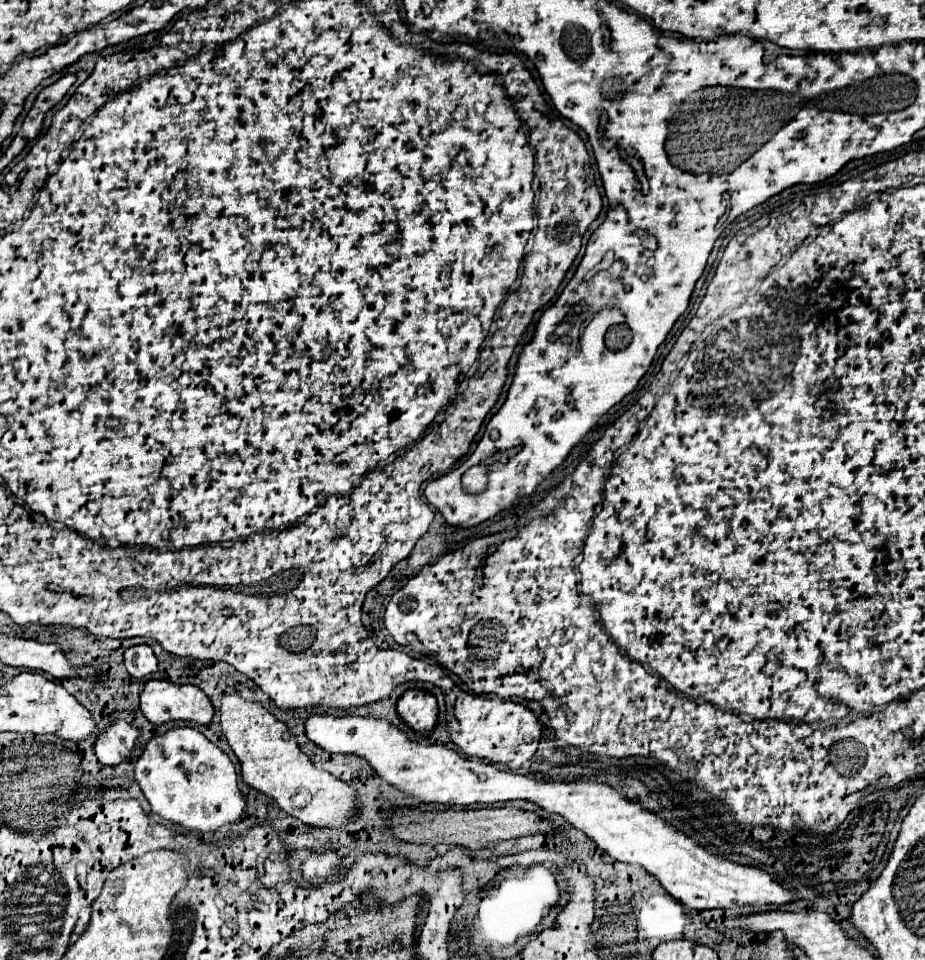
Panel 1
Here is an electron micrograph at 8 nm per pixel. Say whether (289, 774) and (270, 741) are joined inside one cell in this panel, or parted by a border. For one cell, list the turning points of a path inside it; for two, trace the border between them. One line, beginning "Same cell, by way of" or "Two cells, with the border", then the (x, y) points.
Same cell, by way of (286, 755)

